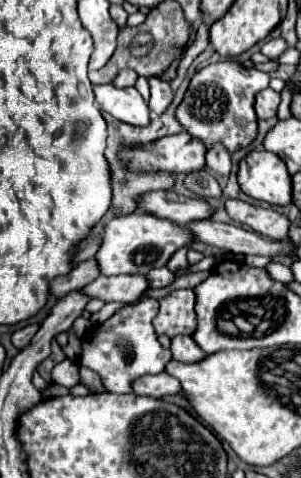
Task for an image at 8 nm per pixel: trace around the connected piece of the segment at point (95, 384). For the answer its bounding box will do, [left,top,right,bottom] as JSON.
[79,366,105,392]

